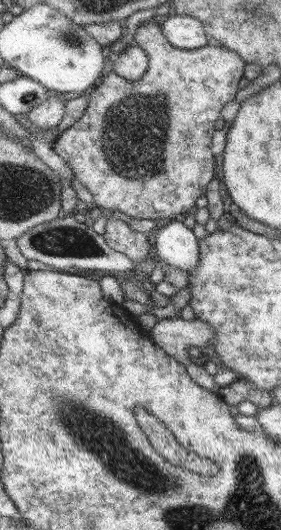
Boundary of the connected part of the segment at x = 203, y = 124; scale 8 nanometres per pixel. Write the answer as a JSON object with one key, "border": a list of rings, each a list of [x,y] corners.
{"border":[[[154,19],[146,20],[137,26],[133,39],[148,55],[148,68],[145,70],[145,73],[137,81],[129,81],[116,76],[113,70],[108,72],[103,81],[99,85],[94,86],[94,90],[90,91],[88,104],[81,118],[57,136],[53,142],[53,149],[70,167],[76,180],[90,192],[93,204],[96,206],[104,210],[118,210],[118,212],[122,212],[122,214],[126,214],[130,218],[150,218],[152,220],[156,220],[156,218],[170,218],[170,216],[178,216],[178,214],[188,212],[194,206],[196,198],[204,195],[206,185],[210,182],[210,176],[214,176],[214,158],[212,158],[212,147],[210,146],[210,140],[213,140],[212,134],[215,133],[214,122],[218,120],[222,106],[226,102],[230,102],[236,92],[239,91],[238,80],[242,76],[244,62],[234,51],[215,45],[212,42],[194,50],[179,49],[166,40],[161,30],[161,25],[156,24]]]}

